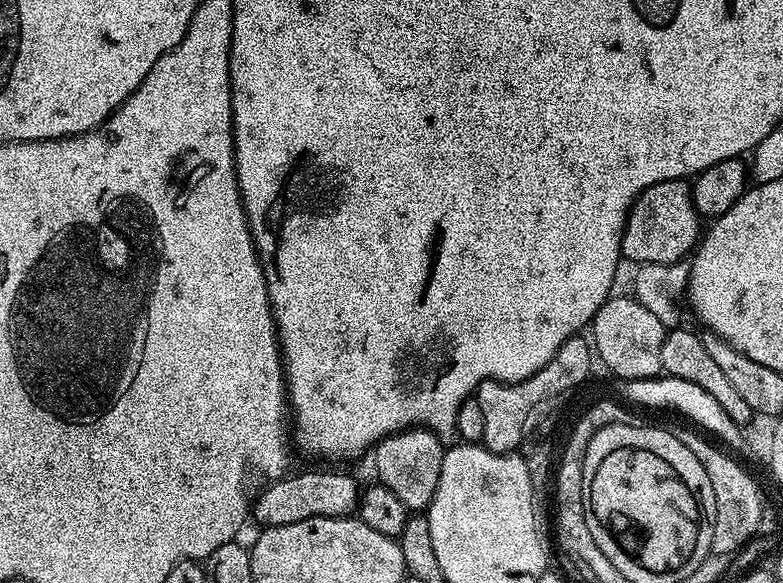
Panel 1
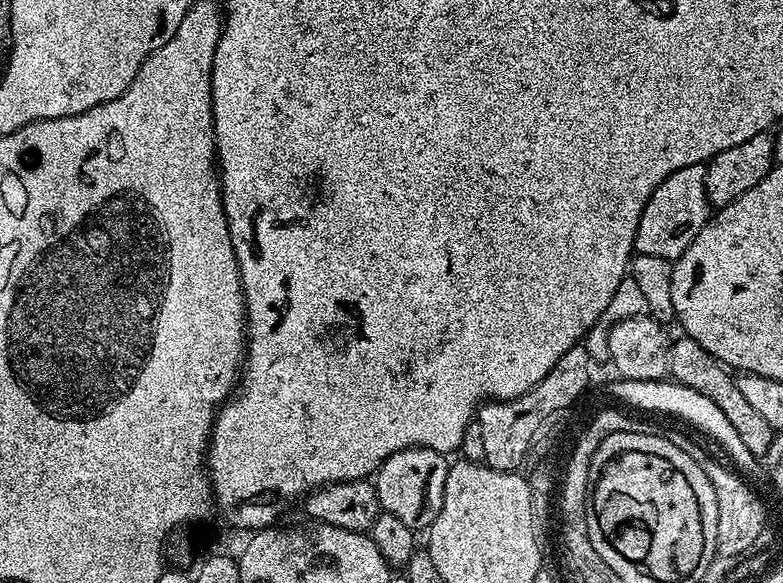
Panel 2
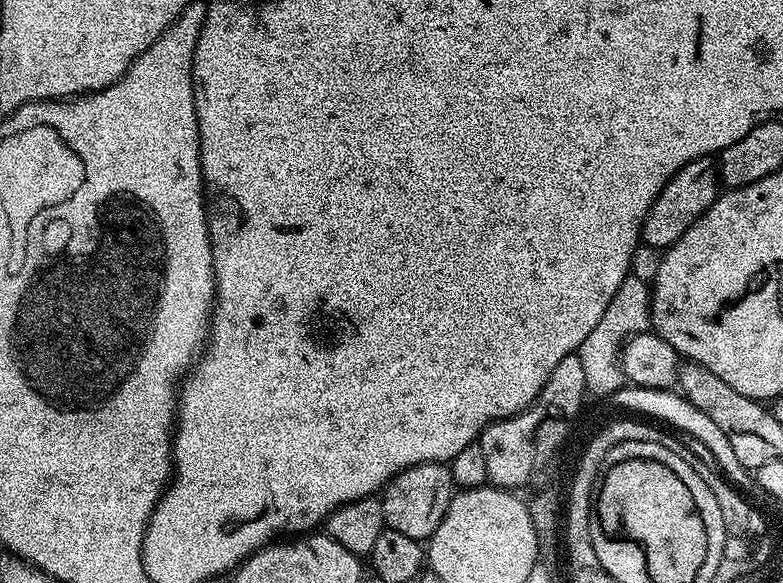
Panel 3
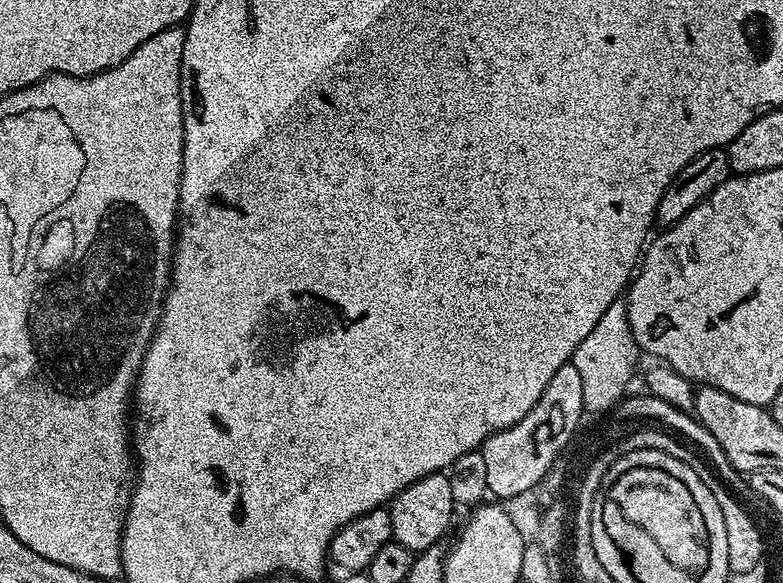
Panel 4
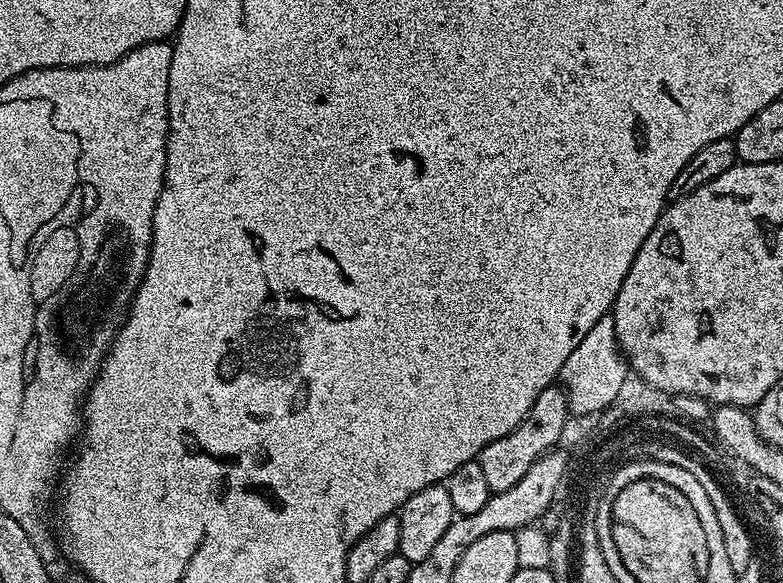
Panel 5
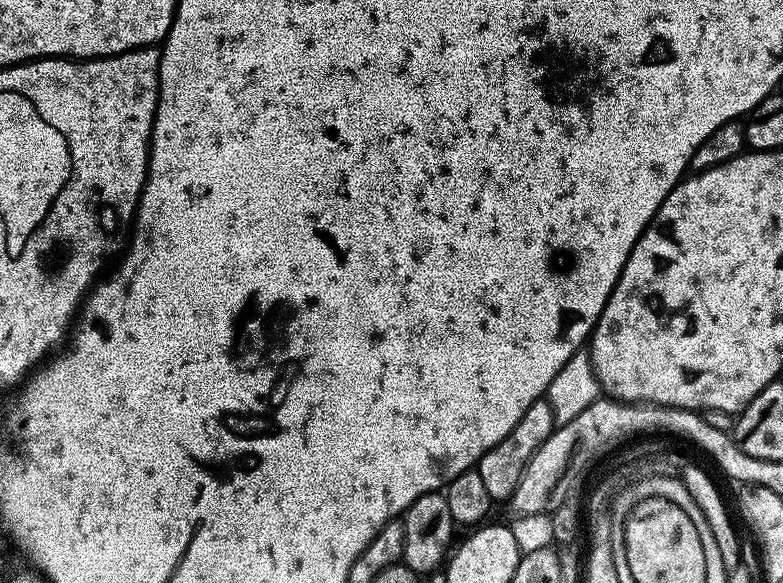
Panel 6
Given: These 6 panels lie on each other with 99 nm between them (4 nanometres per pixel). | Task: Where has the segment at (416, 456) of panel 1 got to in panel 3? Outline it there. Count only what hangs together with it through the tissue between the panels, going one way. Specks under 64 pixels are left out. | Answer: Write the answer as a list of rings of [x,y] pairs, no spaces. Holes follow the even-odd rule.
[[[447,463],[410,466],[399,472],[393,480],[389,480],[382,489],[379,499],[384,511],[384,523],[387,527],[398,530],[398,534],[427,542],[432,539],[434,530],[438,530],[453,495],[452,469]]]

